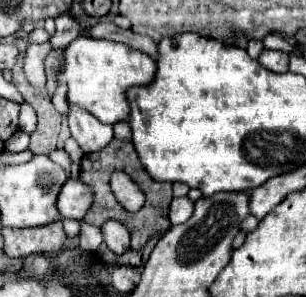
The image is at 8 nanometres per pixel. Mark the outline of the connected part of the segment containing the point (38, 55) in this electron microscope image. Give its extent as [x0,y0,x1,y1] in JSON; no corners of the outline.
[23,43,51,87]

